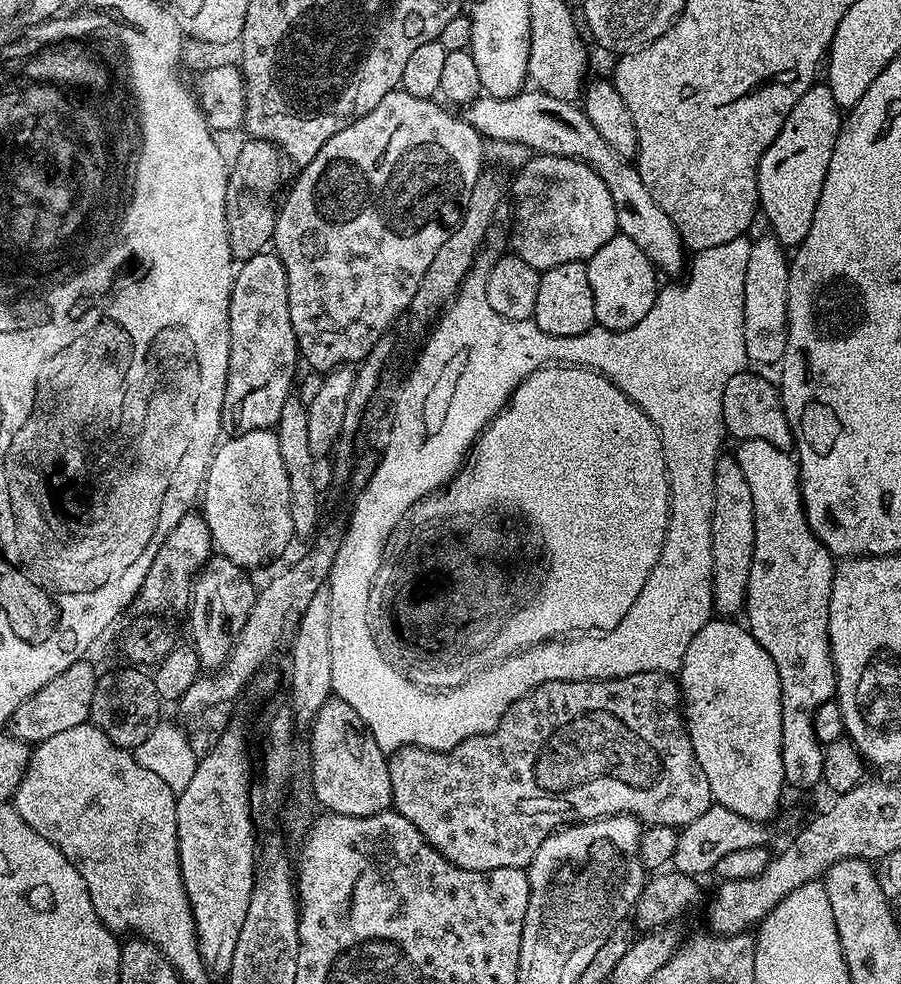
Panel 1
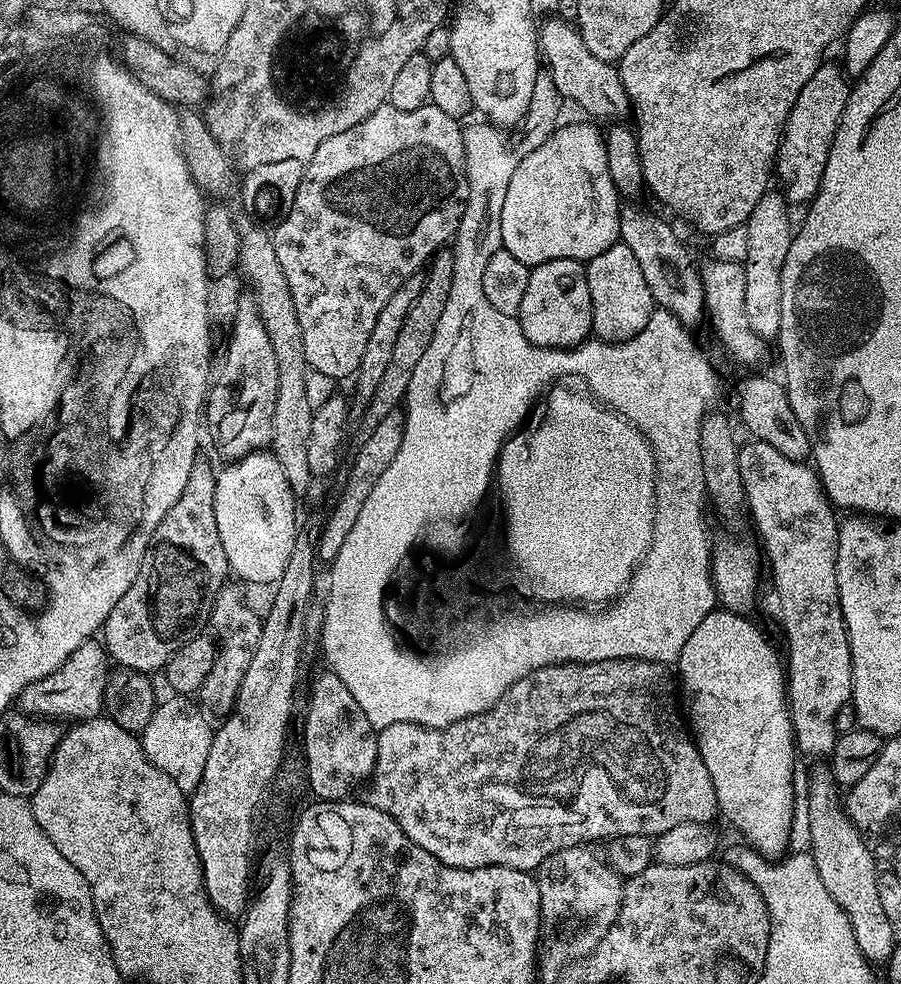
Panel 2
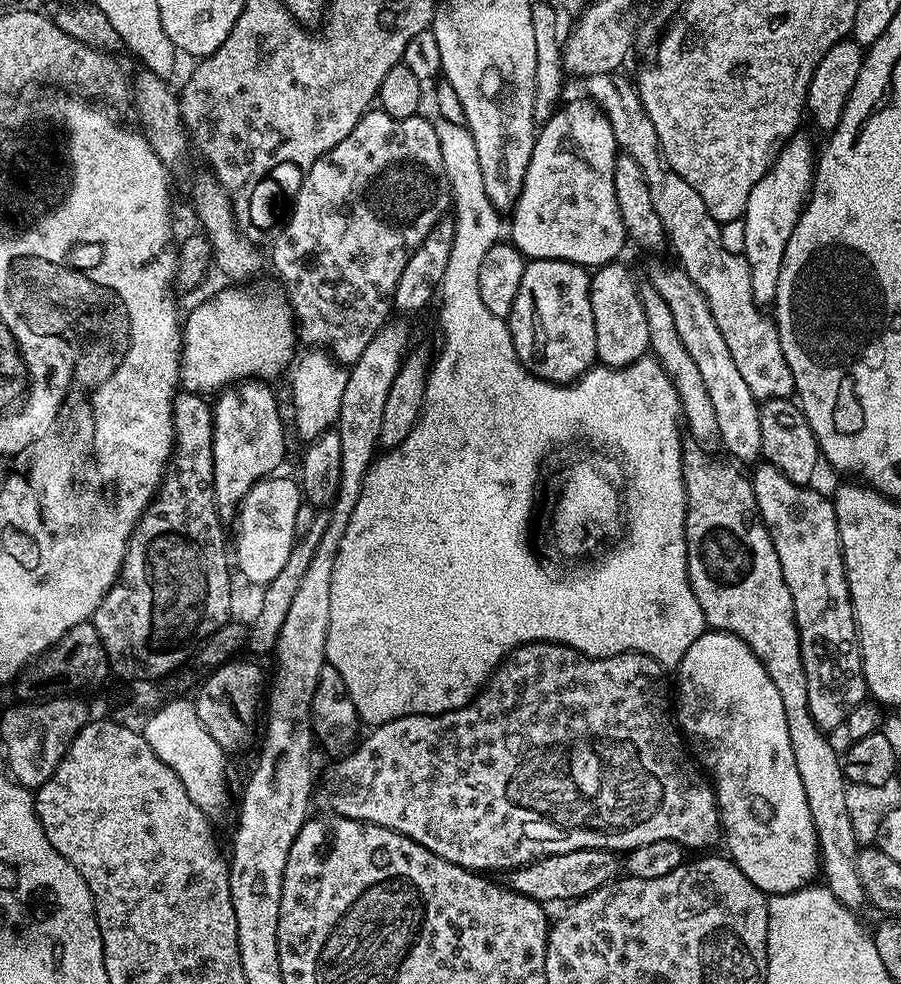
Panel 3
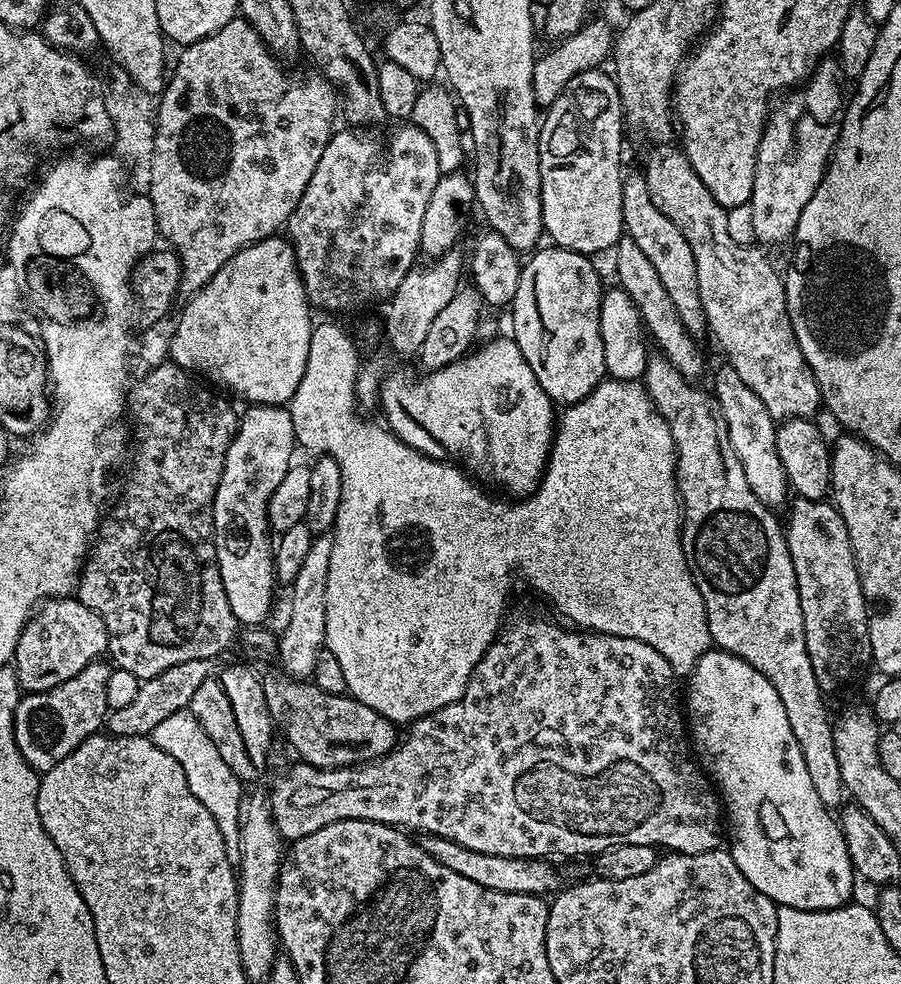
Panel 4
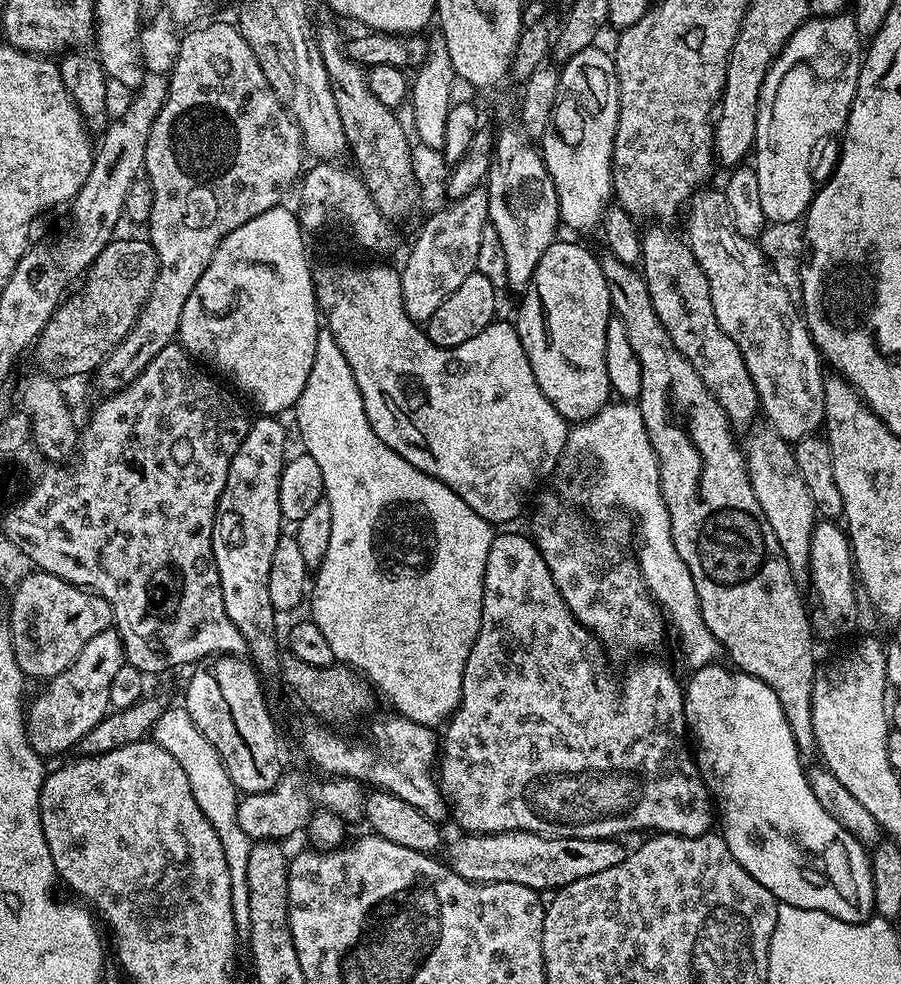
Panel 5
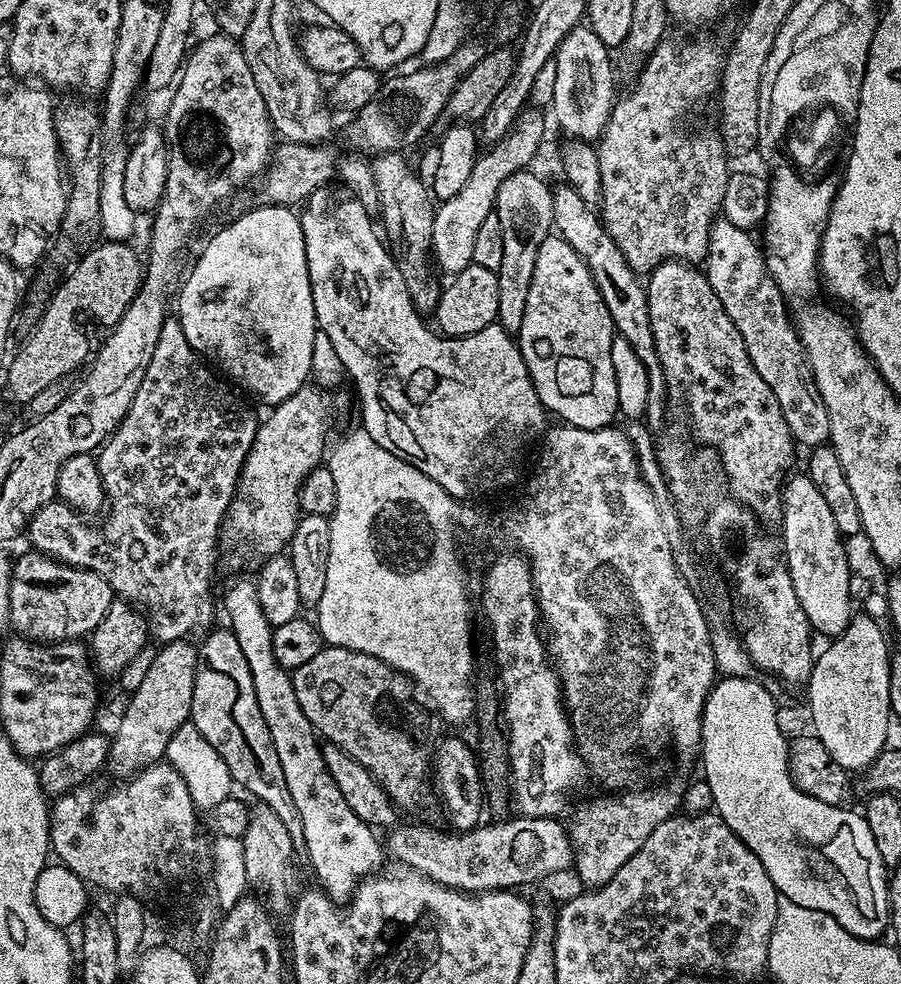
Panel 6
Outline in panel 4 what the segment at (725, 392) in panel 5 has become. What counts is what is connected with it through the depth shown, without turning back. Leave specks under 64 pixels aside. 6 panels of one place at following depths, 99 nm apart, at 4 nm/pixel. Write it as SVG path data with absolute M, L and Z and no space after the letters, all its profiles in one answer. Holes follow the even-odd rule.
M637 170L624 176L622 218L624 232L630 238L634 238L634 242L638 242L642 254L646 254L646 258L650 258L654 265L654 270L658 270L658 278L662 278L662 286L666 286L666 294L670 294L674 301L674 310L678 310L678 318L682 318L682 326L686 326L692 337L700 338L708 328L708 319L704 314L698 290L698 270L694 254L690 250L690 242L684 237L682 230L678 230L678 226L674 226L674 222L670 222L670 218L666 218L666 214L662 214L658 206L654 206L654 198L650 198L643 171Z

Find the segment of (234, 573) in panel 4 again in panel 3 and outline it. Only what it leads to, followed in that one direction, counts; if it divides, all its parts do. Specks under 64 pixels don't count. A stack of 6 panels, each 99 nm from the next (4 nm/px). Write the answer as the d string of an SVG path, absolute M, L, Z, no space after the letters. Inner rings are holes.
M237 382L225 387L212 408L212 453L217 509L235 509L252 485L277 471L284 460L284 426L276 410L276 396L264 382Z

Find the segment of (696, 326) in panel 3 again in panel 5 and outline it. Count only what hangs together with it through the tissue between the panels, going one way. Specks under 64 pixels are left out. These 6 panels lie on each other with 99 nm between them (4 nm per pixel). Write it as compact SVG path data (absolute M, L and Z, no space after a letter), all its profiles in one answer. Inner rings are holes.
M753 423L748 430L748 437L742 440L742 451L758 506L762 506L762 514L766 514L766 522L770 522L774 530L774 538L778 538L778 546L782 546L793 576L797 581L807 581L810 538L818 523L818 513L810 498L810 490L806 490L806 482L802 482L793 445L767 423Z

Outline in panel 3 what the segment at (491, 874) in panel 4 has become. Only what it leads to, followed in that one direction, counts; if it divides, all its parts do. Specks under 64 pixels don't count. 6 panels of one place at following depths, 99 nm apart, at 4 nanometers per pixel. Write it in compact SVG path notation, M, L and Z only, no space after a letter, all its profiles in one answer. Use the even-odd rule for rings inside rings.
M587 848L557 856L541 856L540 859L532 860L529 864L522 864L507 873L506 884L507 887L531 900L571 902L581 900L583 896L598 890L603 884L609 884L617 879L621 872L622 860L615 851L607 848Z

